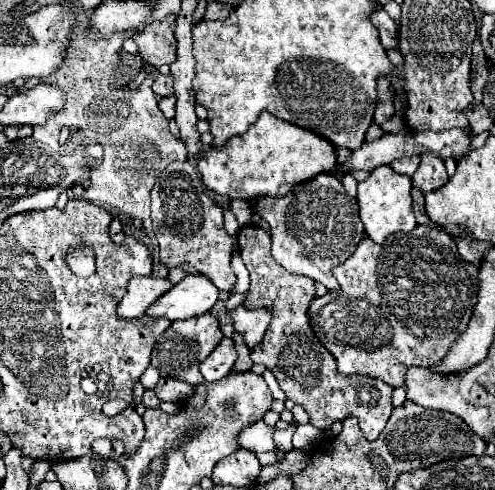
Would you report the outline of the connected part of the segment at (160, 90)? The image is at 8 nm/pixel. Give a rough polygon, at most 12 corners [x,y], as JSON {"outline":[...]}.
{"outline":[[153,65],[141,71],[153,77],[153,91],[159,97],[173,95],[173,77],[159,73]]}

